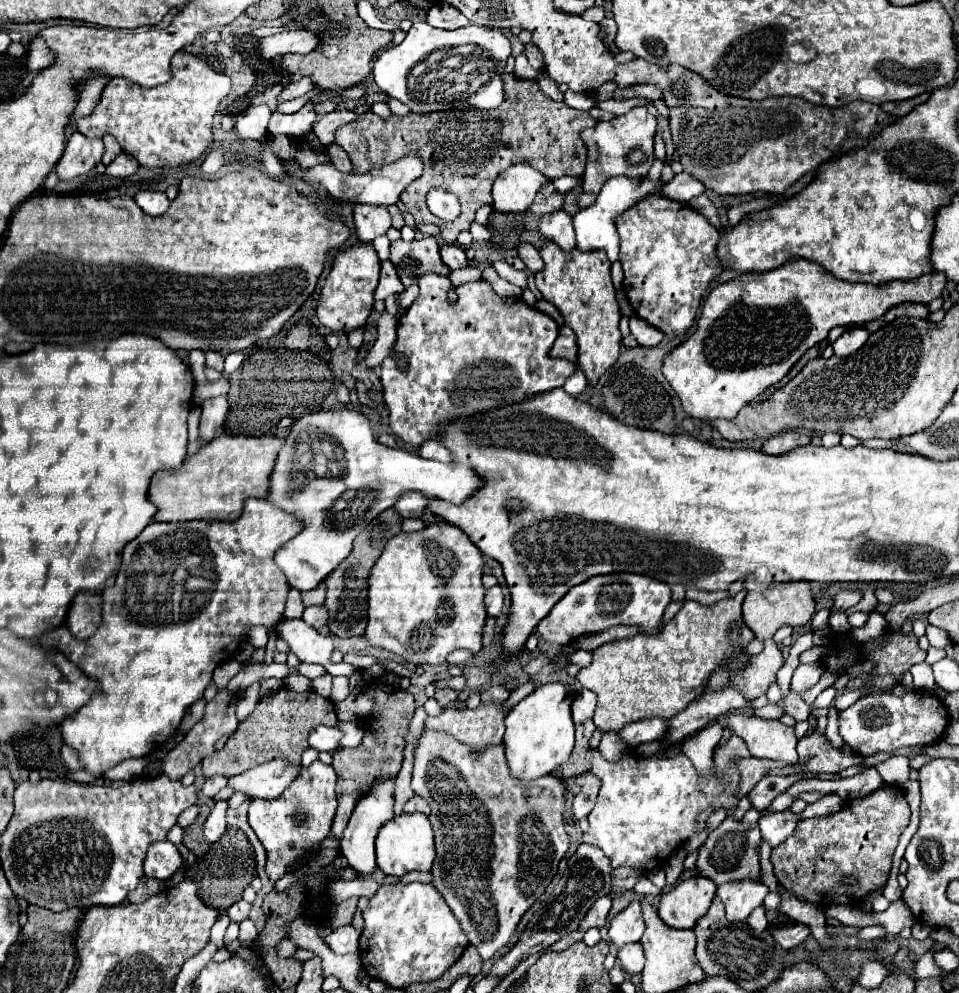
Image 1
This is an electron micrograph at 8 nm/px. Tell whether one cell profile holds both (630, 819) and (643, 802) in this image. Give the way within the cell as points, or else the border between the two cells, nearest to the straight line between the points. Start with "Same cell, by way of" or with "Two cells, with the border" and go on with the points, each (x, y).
Same cell, by way of (637, 815)

